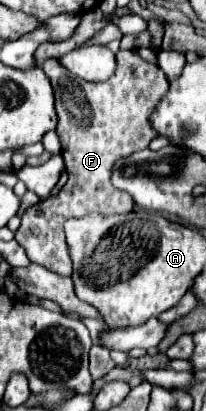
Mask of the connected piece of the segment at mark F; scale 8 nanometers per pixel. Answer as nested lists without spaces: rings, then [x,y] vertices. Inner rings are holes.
[[[120,50],[116,54],[116,72],[106,80],[106,82],[86,82],[80,80],[78,76],[72,76],[60,68],[58,60],[46,60],[42,64],[42,70],[50,78],[50,84],[54,88],[54,98],[56,98],[56,112],[58,112],[58,128],[56,134],[60,136],[62,142],[62,158],[66,164],[66,174],[68,182],[60,190],[56,198],[42,200],[38,206],[32,206],[26,210],[22,216],[22,226],[16,232],[18,244],[26,250],[28,258],[34,264],[40,264],[60,276],[70,276],[72,274],[72,262],[68,256],[68,246],[64,240],[64,222],[68,218],[80,218],[90,212],[98,214],[128,214],[132,212],[132,198],[126,196],[126,192],[116,192],[112,188],[108,176],[112,174],[112,164],[120,156],[130,156],[136,150],[148,148],[150,140],[156,138],[156,132],[152,132],[152,126],[148,124],[148,112],[156,106],[156,100],[168,92],[168,80],[164,72],[156,64],[150,64],[138,56],[134,50]]]

